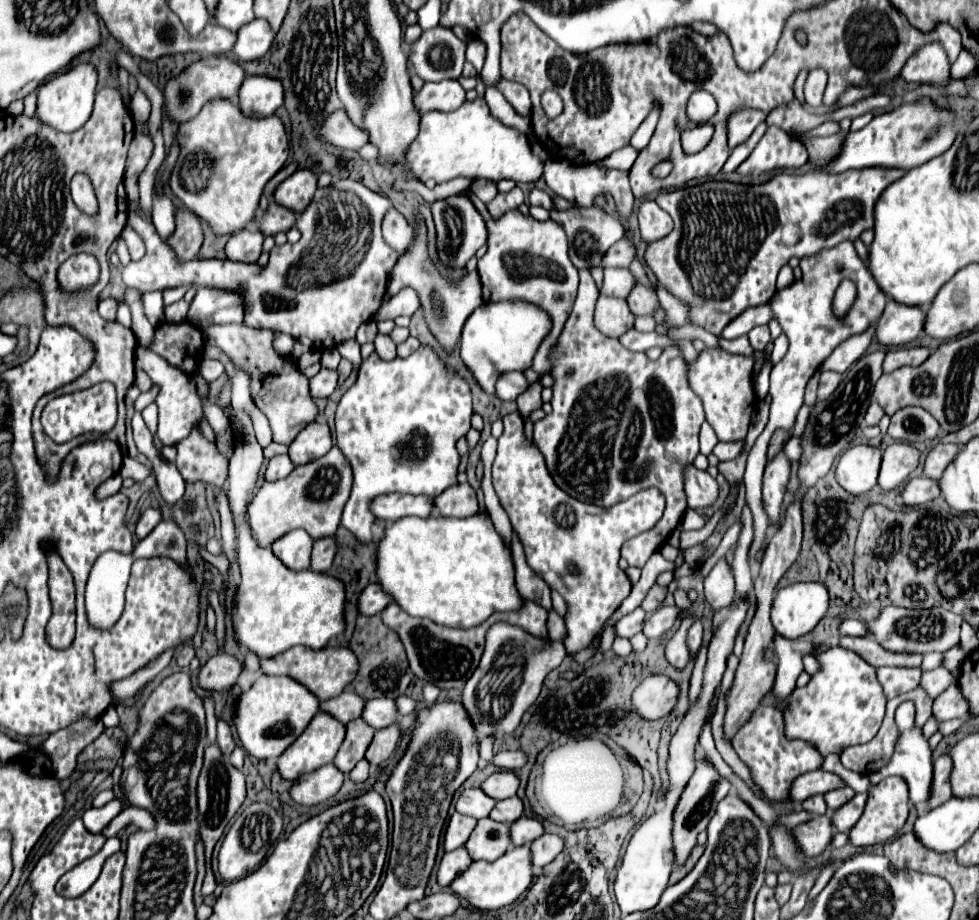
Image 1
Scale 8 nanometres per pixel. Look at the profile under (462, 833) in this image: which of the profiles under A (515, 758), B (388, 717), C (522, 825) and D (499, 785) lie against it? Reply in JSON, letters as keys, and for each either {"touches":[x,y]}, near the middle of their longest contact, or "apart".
{"A":"apart","B":"apart","C":"apart","D":"apart"}

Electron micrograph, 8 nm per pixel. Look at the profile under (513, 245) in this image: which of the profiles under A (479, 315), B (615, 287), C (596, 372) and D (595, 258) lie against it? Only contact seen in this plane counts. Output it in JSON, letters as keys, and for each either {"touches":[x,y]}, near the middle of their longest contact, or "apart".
{"A":{"touches":[535,305]},"B":"apart","C":{"touches":[564,324]},"D":{"touches":[567,241]}}

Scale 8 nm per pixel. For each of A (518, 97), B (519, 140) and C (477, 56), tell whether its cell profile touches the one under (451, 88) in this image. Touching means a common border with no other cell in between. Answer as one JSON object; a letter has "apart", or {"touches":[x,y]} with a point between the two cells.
{"A":"apart","B":{"touches":[444,111]},"C":"apart"}

